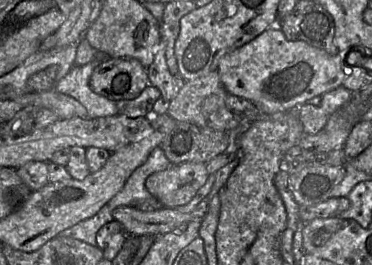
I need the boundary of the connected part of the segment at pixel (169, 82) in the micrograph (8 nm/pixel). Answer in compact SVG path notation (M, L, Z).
M161 30L160 43L155 51L153 62L147 68L149 85L155 86L161 92L161 96L172 100L183 87L186 80L180 75L173 75L169 71L166 56L166 36Z

